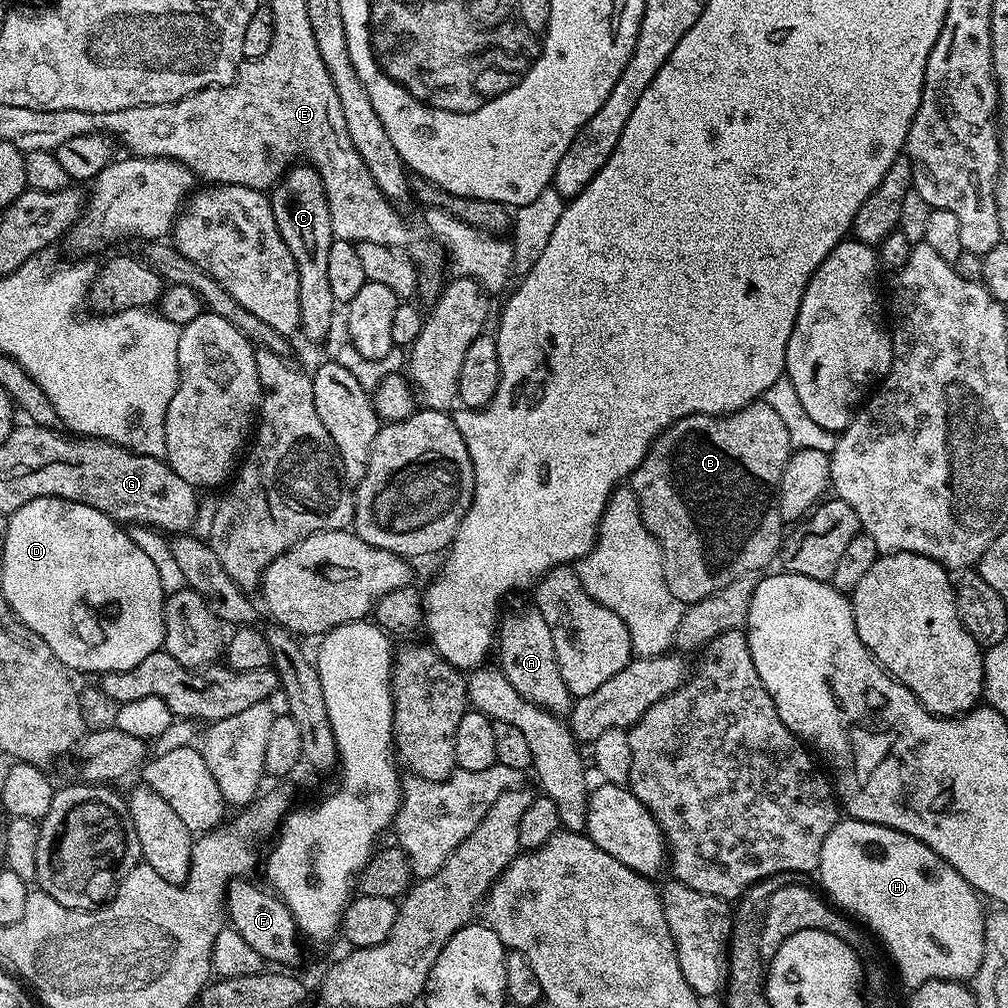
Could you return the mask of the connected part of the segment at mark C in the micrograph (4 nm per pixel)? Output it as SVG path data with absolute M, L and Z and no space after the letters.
M297 163L276 181L270 199L278 234L282 234L282 242L286 242L286 250L294 254L294 266L298 266L299 335L304 335L308 340L324 340L332 328L332 319L336 316L338 305L334 293L330 291L328 277L328 255L334 237L332 215L328 209L322 178L307 163Z

